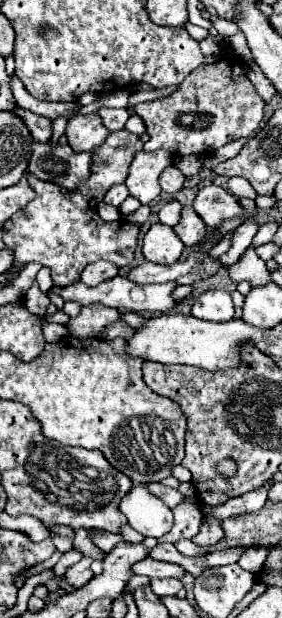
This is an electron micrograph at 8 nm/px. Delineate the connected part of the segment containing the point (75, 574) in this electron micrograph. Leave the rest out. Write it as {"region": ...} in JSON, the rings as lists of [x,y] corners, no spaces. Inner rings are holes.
{"region":[[[82,558],[78,564],[70,566],[70,568],[66,570],[64,582],[70,584],[70,586],[74,586],[74,588],[82,588],[84,584],[88,584],[90,578],[94,576],[92,570],[90,570],[90,564],[92,564],[90,558]]]}

